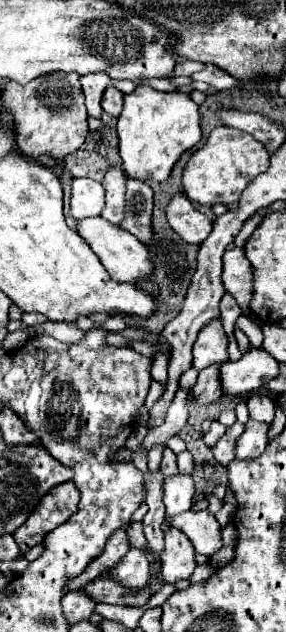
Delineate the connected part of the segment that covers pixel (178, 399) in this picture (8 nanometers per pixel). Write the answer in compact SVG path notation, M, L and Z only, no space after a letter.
M178 389L178 393L175 394L172 405L170 405L168 411L166 411L164 423L162 423L160 427L152 429L152 431L146 435L146 439L144 439L144 447L146 447L146 449L150 449L154 443L166 445L166 441L168 441L170 437L174 437L174 435L180 433L180 429L182 429L182 427L186 425L186 421L188 421L188 401L190 401L188 394L190 394L189 389Z

